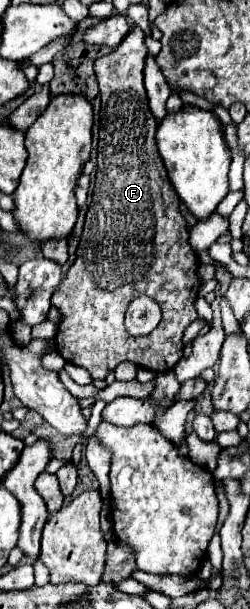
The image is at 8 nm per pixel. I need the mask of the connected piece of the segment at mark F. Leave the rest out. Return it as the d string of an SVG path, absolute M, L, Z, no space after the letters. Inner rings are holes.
M132 26L126 38L108 54L94 62L94 72L100 86L102 110L98 128L98 164L92 202L88 206L84 232L76 250L76 260L68 270L62 286L54 292L52 306L62 312L56 334L56 350L66 360L90 372L92 378L106 378L106 370L130 360L154 372L172 370L182 358L182 334L186 326L198 320L194 300L198 296L198 256L188 244L186 220L180 214L180 198L168 182L162 158L156 150L156 126L144 90L144 66L148 50L144 46L146 34ZM138 296L150 296L160 304L162 320L148 336L130 336L124 328L124 312Z

